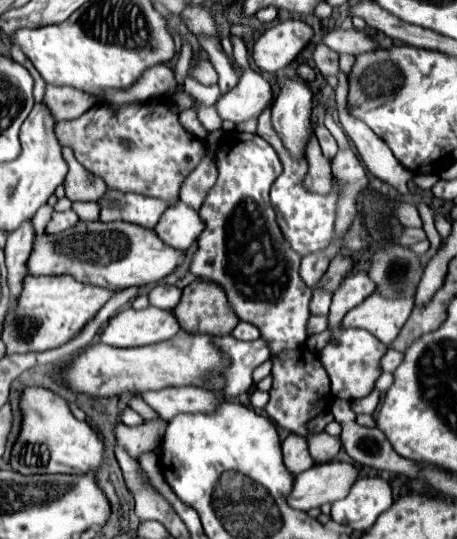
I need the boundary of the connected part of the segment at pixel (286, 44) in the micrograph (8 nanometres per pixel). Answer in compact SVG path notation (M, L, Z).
M301 20L279 22L273 28L265 30L257 40L253 40L249 58L261 72L275 74L307 46L311 36L311 26Z

